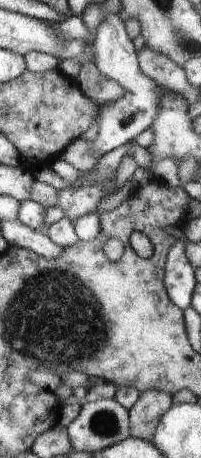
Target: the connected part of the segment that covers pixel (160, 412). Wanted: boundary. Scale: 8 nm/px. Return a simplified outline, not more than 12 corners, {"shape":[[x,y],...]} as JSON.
{"shape":[[143,391],[129,410],[130,437],[149,440],[173,396]]}

